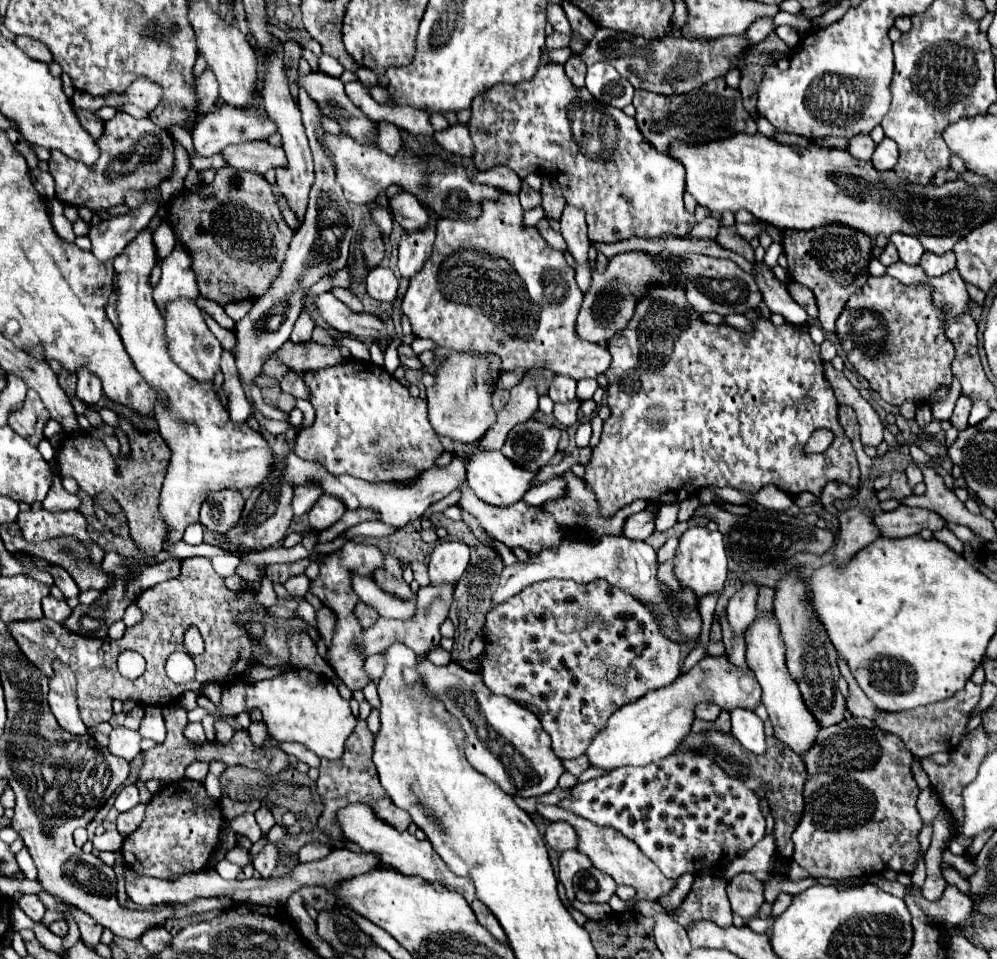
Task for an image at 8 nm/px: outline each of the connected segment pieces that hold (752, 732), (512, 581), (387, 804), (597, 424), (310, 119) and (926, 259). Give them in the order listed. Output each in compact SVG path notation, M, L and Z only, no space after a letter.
M736 708L730 710L732 716L732 736L738 738L738 742L748 750L756 754L766 752L766 734L764 734L764 722L750 710Z
M602 536L598 542L590 540L572 540L564 538L558 548L542 550L538 556L528 556L528 560L518 560L512 566L506 566L500 584L494 590L492 606L496 608L504 600L512 598L514 594L522 592L526 586L550 580L550 578L562 578L562 580L574 580L578 584L588 584L594 580L608 580L610 584L622 588L626 594L632 594L642 604L650 606L654 614L658 614L666 626L666 630L676 630L682 638L698 638L702 630L702 618L700 618L700 600L690 588L680 588L678 592L672 592L658 580L658 558L656 550L640 540L630 540L624 536Z
M358 722L354 732L350 734L350 738L346 740L344 756L338 758L338 760L322 760L322 764L320 764L320 776L318 776L316 784L318 784L318 794L324 798L326 806L324 806L324 812L318 820L318 828L332 838L336 848L344 848L340 844L342 832L340 832L338 824L334 822L334 816L342 806L348 806L348 804L354 804L354 802L366 802L366 804L372 806L372 810L376 812L378 818L382 818L384 822L392 824L398 830L406 830L412 822L408 812L404 812L396 804L392 804L392 800L386 796L382 784L378 784L378 772L376 772L374 762L372 762L372 744L374 744L374 736L368 730L366 722Z
M598 416L593 417L591 420L592 437L589 444L591 448L596 447L600 442L603 423L603 420Z
M300 90L298 96L302 120L306 126L306 134L310 140L310 148L314 154L314 172L316 180L310 190L310 202L304 216L304 222L300 230L294 234L290 242L290 250L286 252L286 260L282 264L280 276L274 280L270 290L260 296L252 310L236 324L236 346L232 350L238 376L242 380L242 386L252 386L256 378L262 374L264 364L268 358L282 348L284 342L288 342L290 332L294 328L294 322L298 320L302 312L302 302L312 284L316 284L322 276L326 276L330 270L342 270L348 260L348 248L352 240L352 208L342 196L342 188L334 180L334 164L324 154L318 136L324 134L320 126L320 108L316 102Z
M924 252L922 260L920 260L920 266L926 272L926 276L930 276L930 278L942 276L942 274L950 272L952 268L956 268L954 252L946 252L944 256L936 256L932 252Z

